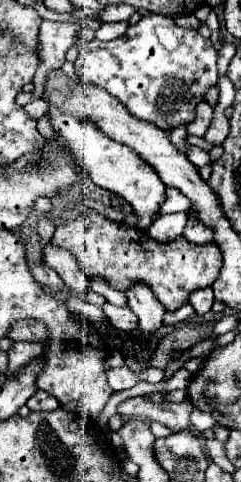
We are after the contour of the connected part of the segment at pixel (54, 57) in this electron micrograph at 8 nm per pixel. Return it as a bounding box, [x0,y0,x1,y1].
[33,21,81,99]

